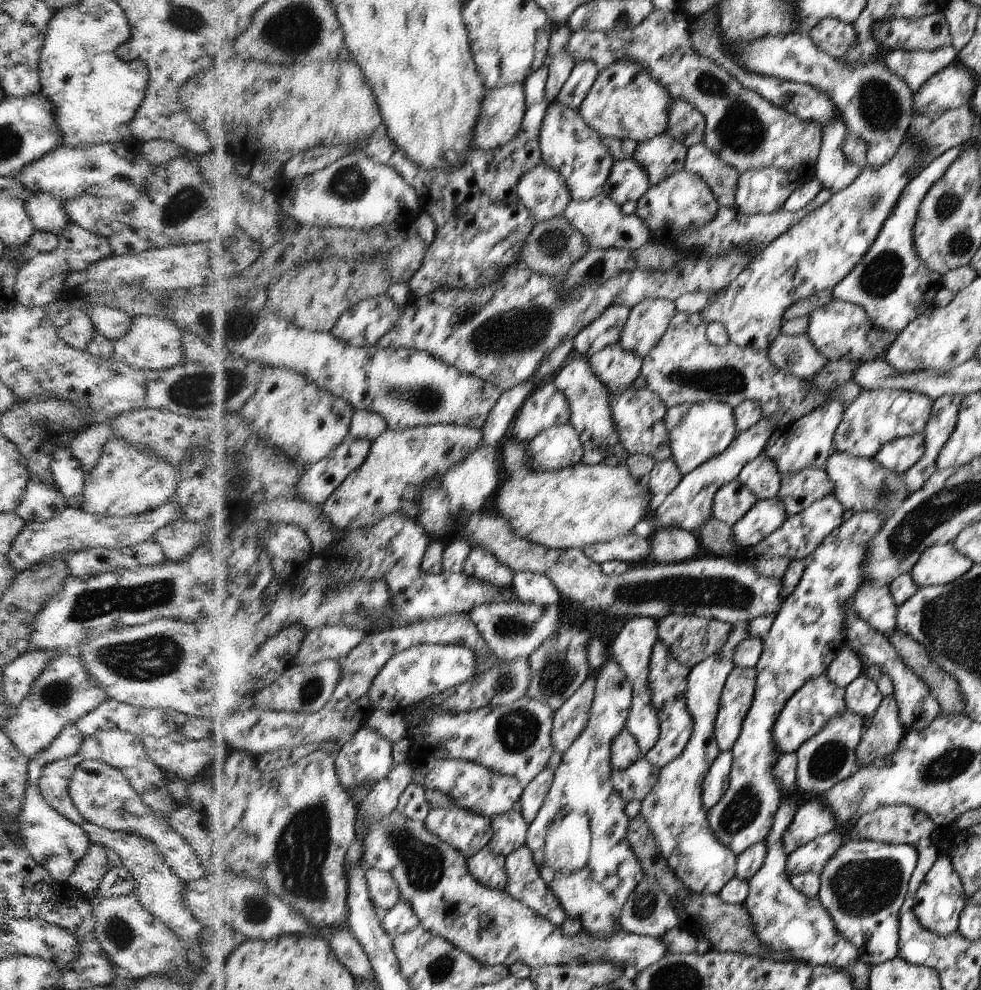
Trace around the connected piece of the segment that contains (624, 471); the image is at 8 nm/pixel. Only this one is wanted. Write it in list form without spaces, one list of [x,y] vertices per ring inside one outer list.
[[[580,462],[572,468],[562,468],[556,472],[532,470],[522,480],[511,478],[497,489],[494,496],[494,510],[508,520],[510,528],[528,542],[553,549],[577,548],[584,550],[587,546],[606,542],[624,534],[630,534],[638,522],[642,522],[650,512],[651,500],[648,485],[640,484],[630,474],[627,465],[606,466],[605,464],[589,465]]]

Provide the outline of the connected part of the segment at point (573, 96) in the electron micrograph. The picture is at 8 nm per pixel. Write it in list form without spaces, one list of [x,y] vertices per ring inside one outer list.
[[[584,60],[584,62],[575,64],[568,80],[558,92],[556,102],[572,110],[579,110],[582,102],[589,96],[589,90],[593,88],[599,73],[598,67],[592,60]]]

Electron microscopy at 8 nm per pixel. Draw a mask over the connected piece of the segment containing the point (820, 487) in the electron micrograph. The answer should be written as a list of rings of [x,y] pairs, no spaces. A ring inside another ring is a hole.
[[[825,467],[806,468],[796,474],[781,474],[781,479],[776,498],[788,516],[798,514],[816,500],[834,493],[834,482]]]

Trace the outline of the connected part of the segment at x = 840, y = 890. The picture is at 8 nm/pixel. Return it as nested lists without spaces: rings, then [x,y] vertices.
[[[850,833],[843,836],[842,846],[820,871],[818,898],[822,906],[834,919],[838,934],[857,947],[858,960],[868,966],[873,967],[898,957],[900,910],[919,857],[912,845],[881,843]]]

